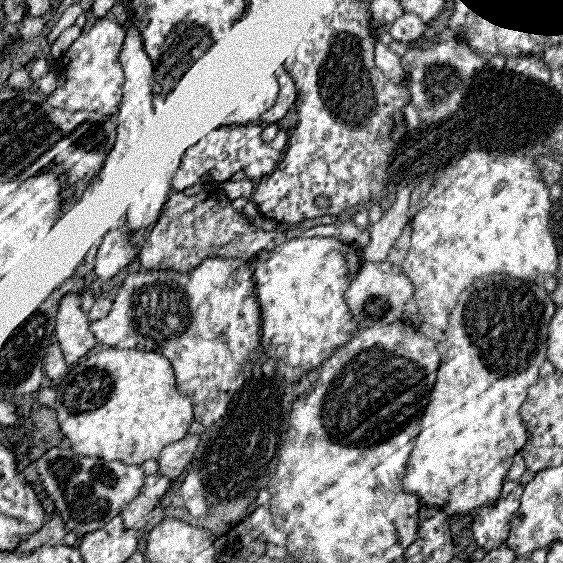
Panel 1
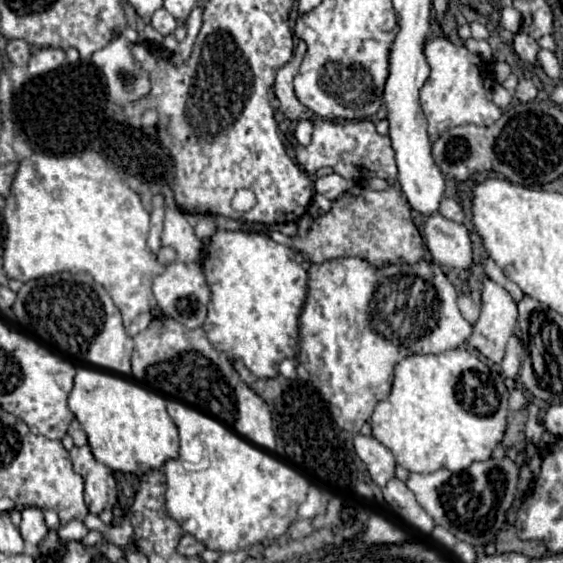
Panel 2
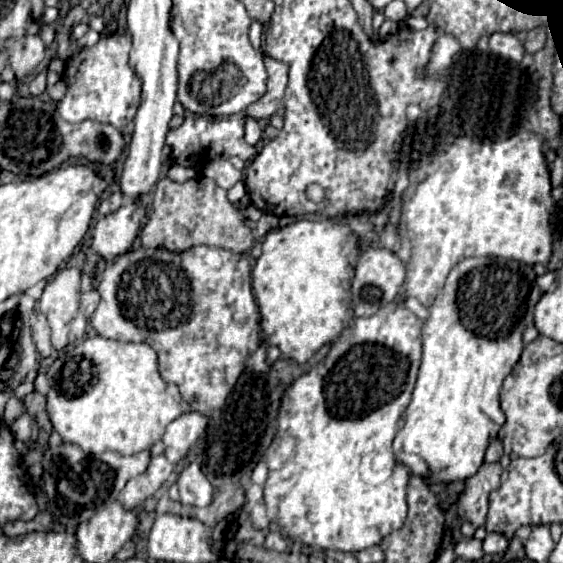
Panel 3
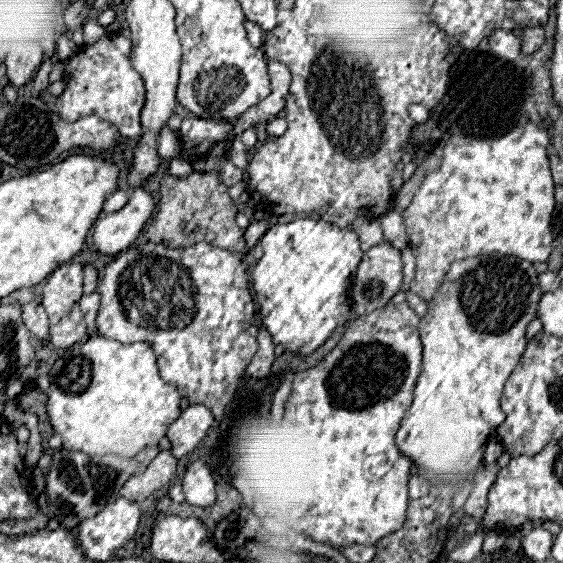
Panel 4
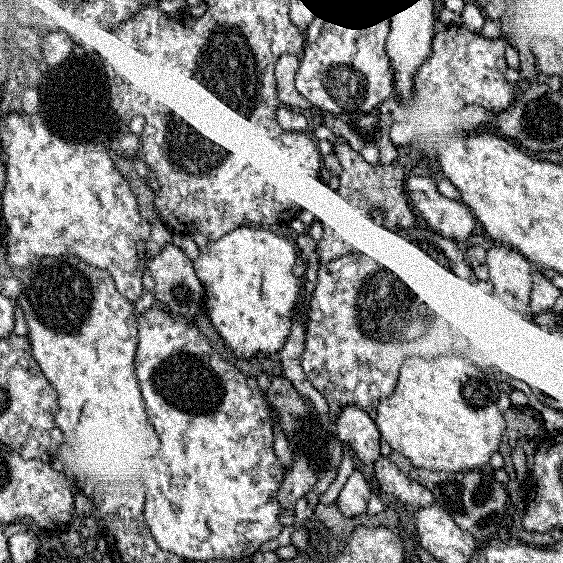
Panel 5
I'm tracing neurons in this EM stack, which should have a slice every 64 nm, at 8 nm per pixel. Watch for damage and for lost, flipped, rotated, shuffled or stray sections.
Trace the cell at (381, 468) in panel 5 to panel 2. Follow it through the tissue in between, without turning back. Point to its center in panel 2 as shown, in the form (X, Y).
(403, 503)

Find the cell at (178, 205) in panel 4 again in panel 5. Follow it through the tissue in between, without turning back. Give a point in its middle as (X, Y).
(371, 198)

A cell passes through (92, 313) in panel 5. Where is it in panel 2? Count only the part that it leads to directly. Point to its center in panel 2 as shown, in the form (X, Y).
(119, 399)

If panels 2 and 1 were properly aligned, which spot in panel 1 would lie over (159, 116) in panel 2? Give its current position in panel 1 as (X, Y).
(407, 116)

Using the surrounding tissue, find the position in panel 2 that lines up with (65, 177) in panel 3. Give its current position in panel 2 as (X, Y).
(495, 180)

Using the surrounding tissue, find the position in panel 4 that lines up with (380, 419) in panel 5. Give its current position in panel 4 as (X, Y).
(175, 408)

